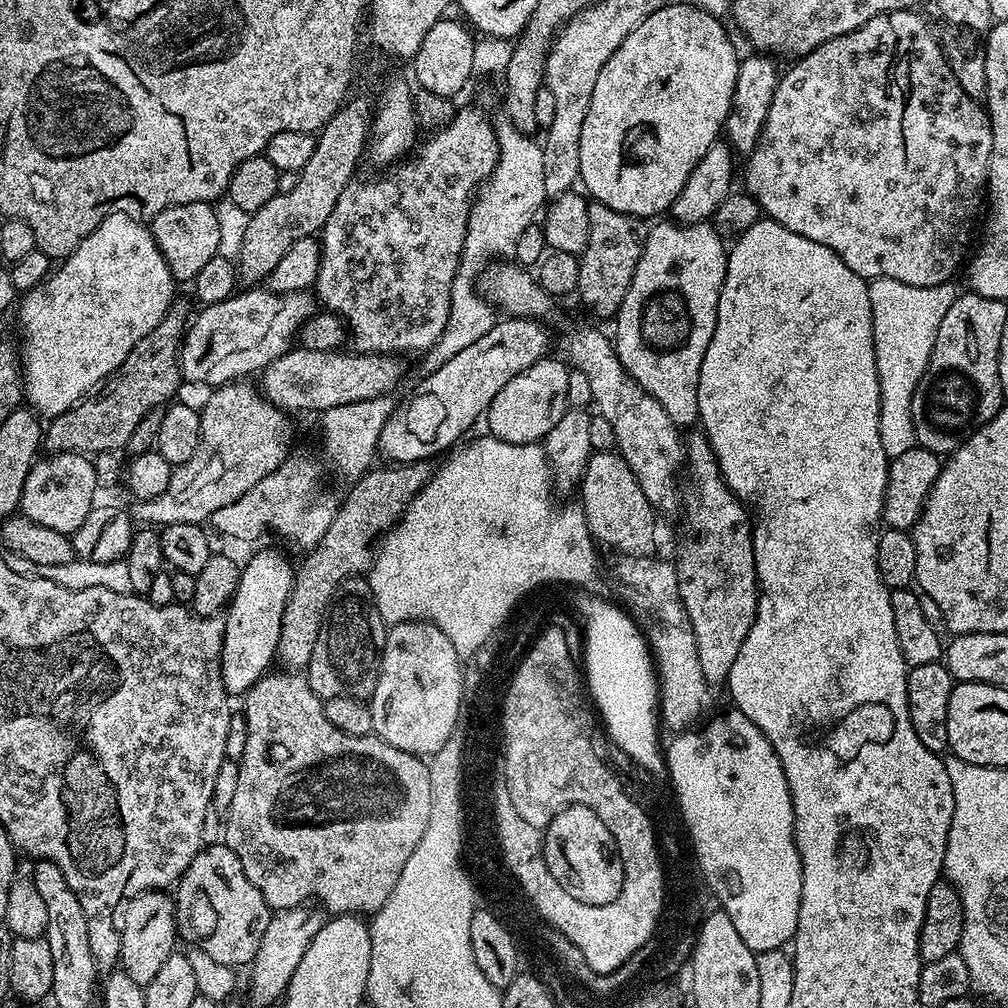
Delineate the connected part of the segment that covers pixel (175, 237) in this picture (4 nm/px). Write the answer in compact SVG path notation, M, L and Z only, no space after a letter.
M186 202L170 206L150 221L150 227L162 258L166 258L173 281L195 281L198 270L202 270L202 266L206 266L206 262L218 254L218 214L209 202Z

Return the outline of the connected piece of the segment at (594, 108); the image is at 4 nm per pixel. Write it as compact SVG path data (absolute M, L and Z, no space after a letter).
M670 2L662 10L650 14L638 30L634 30L610 54L610 62L602 66L602 74L598 74L598 82L594 82L594 94L590 98L590 110L586 114L586 122L582 122L582 142L578 146L578 158L580 159L579 183L584 184L583 191L597 204L610 206L610 210L625 212L631 216L649 218L656 216L659 212L667 213L672 203L678 198L679 192L686 186L687 179L691 172L698 166L699 160L708 150L714 141L721 139L724 123L728 120L728 112L732 108L732 99L736 89L736 79L740 69L740 60L736 56L736 48L728 37L728 32L723 28L721 21L711 16L702 8L697 8L695 3L676 4Z

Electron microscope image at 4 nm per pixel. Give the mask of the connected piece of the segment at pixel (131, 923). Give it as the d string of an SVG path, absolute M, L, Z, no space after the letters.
M149 890L131 897L123 909L119 930L119 967L141 986L154 982L154 974L158 974L159 968L166 963L166 958L170 958L177 947L175 899L164 890Z

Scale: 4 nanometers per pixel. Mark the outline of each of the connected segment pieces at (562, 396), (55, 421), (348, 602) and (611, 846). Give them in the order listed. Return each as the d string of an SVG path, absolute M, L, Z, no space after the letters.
M545 358L534 366L522 370L502 390L498 390L498 398L490 402L486 413L487 431L502 442L511 444L540 444L544 437L562 422L565 412L569 411L568 385L569 365L563 359Z
M179 306L168 309L168 313L130 350L126 362L108 377L102 390L91 398L85 398L66 410L61 416L51 417L49 426L42 436L42 444L49 453L115 452L127 445L130 434L138 422L150 414L150 410L164 408L182 385L180 374L180 341L184 339L190 312Z
M360 574L348 577L337 586L324 615L318 642L314 642L314 654L310 654L306 669L310 690L323 701L339 696L371 698L387 637L388 628L372 601L372 587L367 579Z
M571 804L569 808L563 808L547 824L542 835L544 838L546 866L550 870L550 874L554 874L558 886L562 886L562 890L566 890L566 894L570 894L570 898L594 906L609 904L618 898L624 881L622 858L619 850L616 849L616 843L610 834L610 830L606 826L602 826L602 818L598 818L598 814L594 814L594 810L590 810L581 804Z

